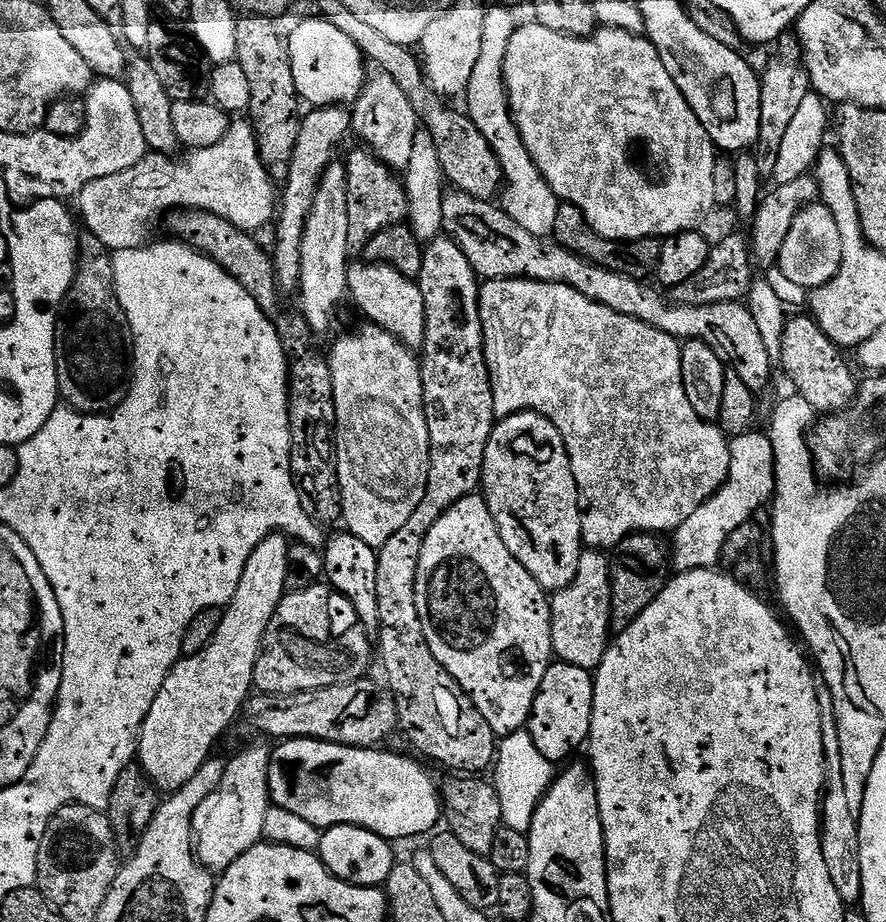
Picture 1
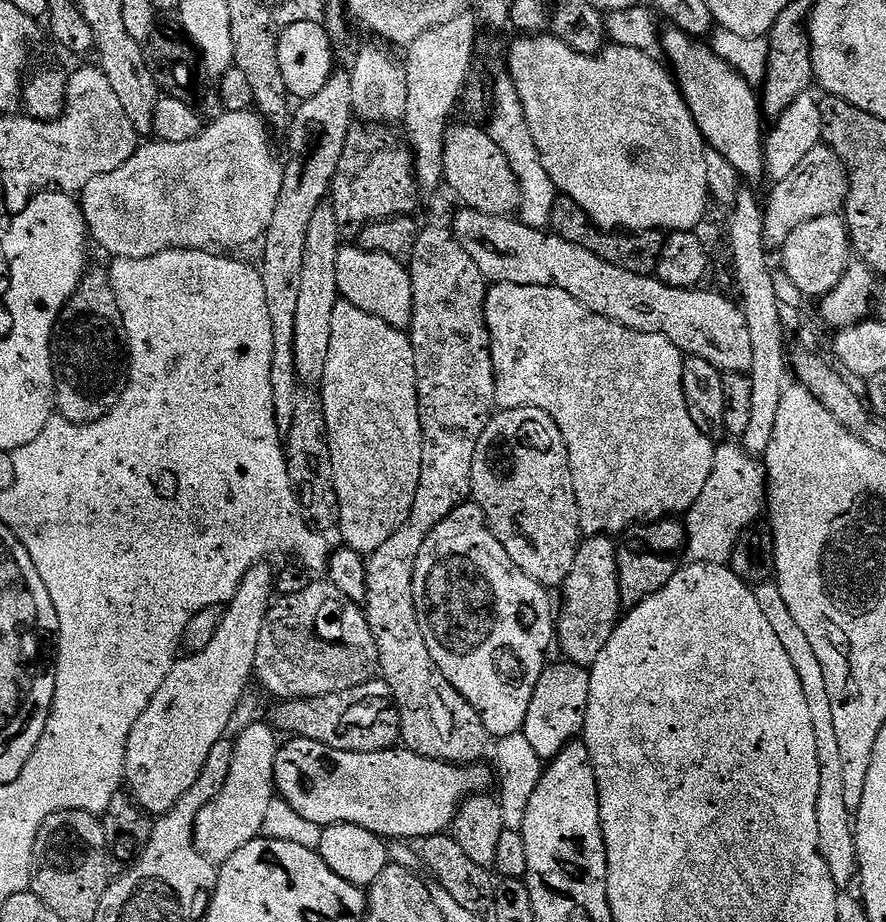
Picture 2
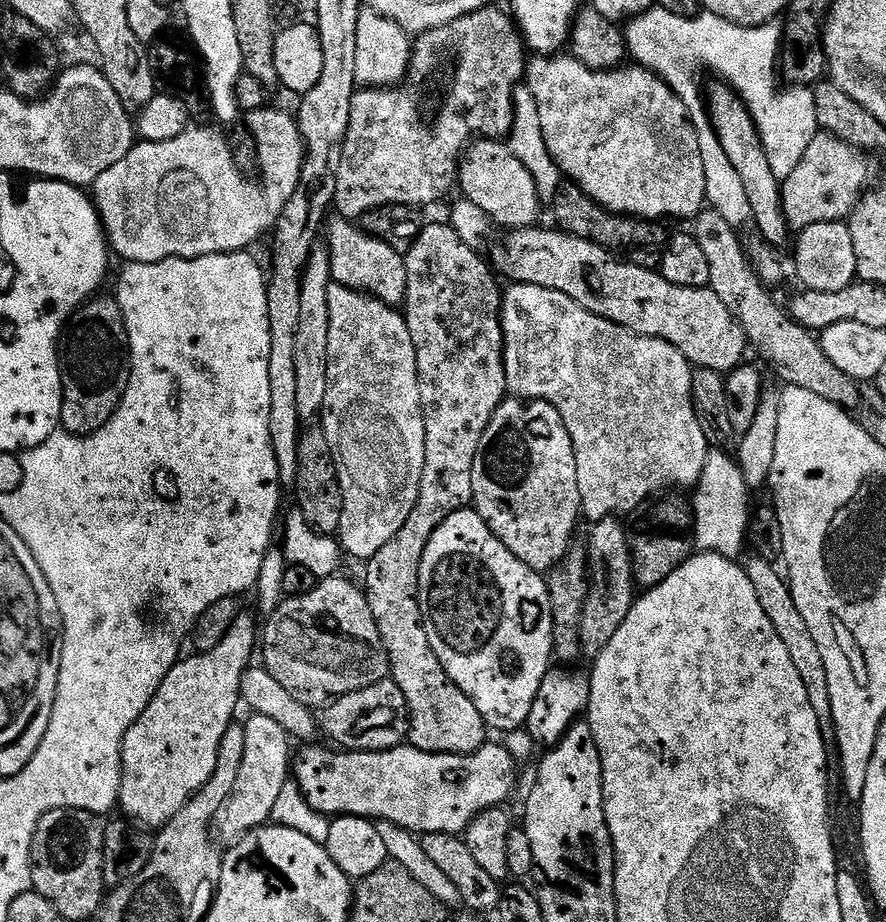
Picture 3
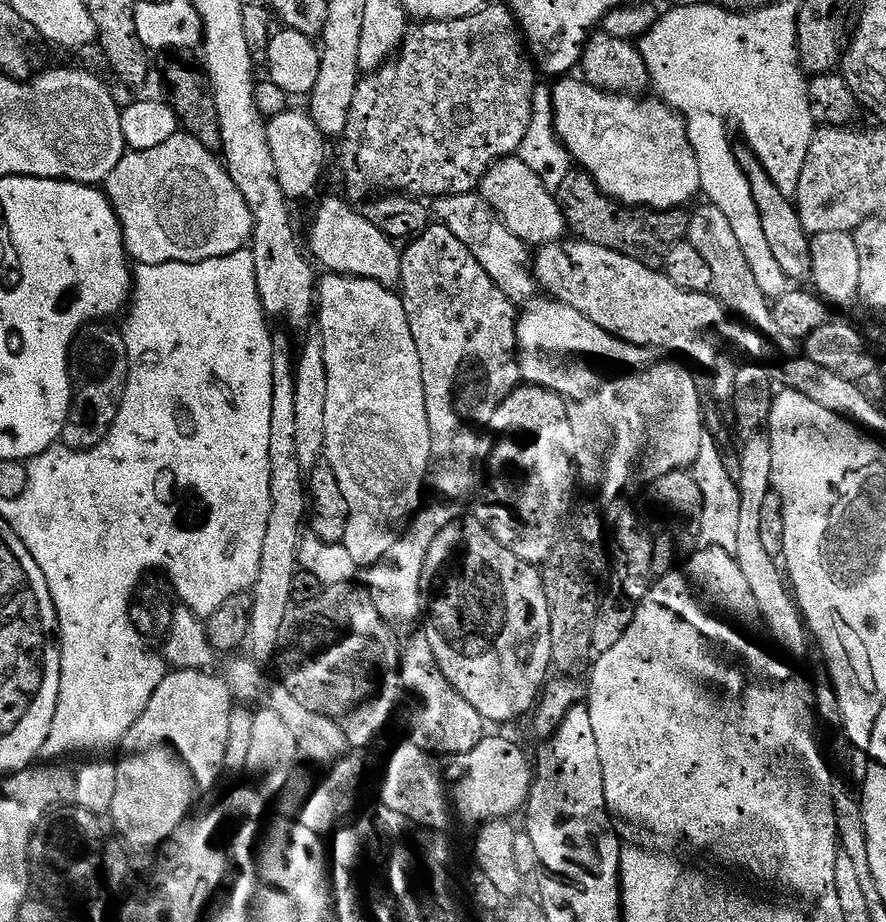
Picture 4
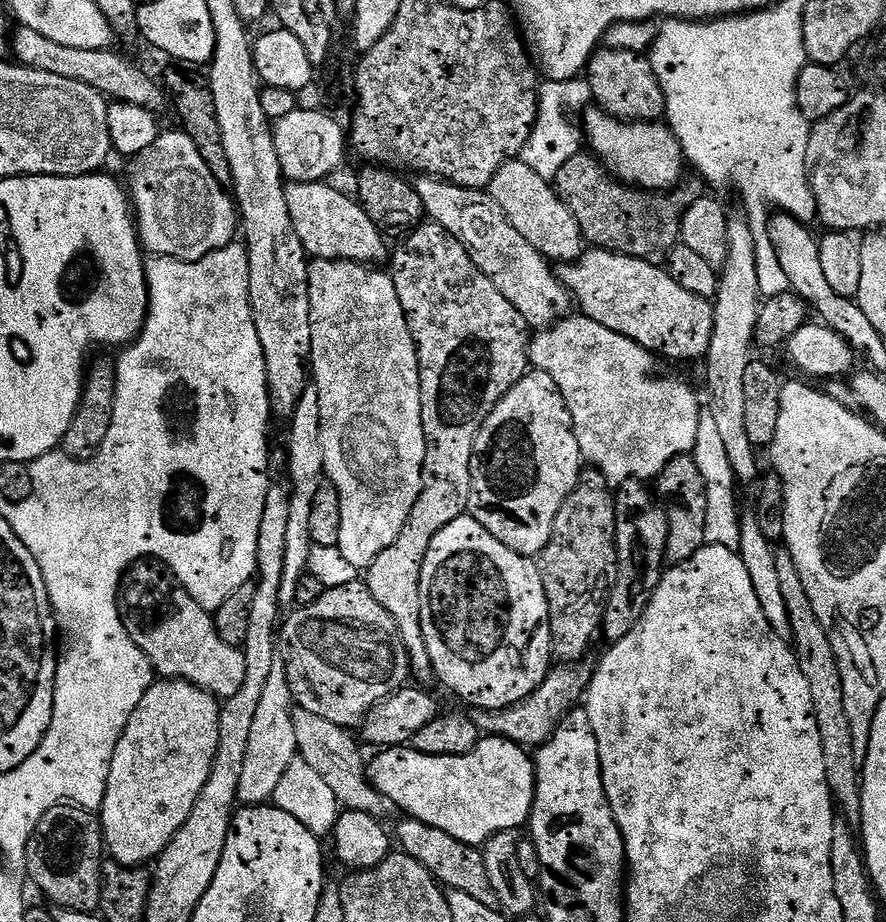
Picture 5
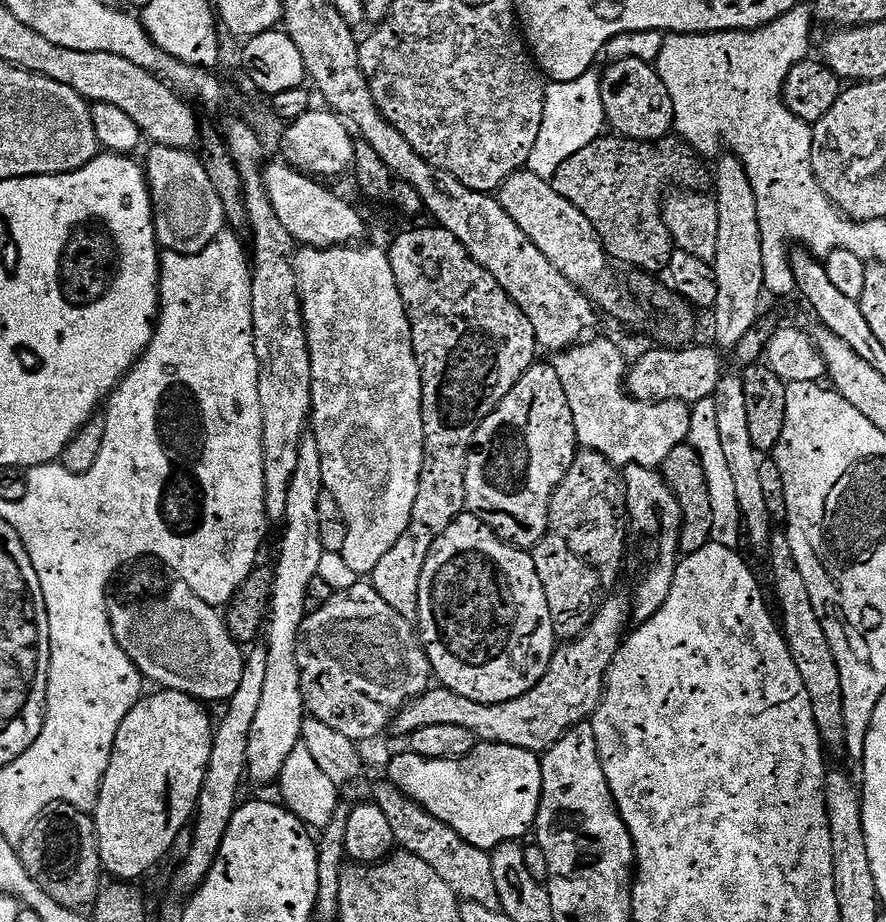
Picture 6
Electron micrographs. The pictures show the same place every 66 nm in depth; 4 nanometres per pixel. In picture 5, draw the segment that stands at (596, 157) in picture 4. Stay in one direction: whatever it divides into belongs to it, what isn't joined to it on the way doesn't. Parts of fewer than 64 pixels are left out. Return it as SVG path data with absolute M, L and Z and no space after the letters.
M599 106L589 107L584 113L582 132L587 147L589 144L588 148L603 161L616 180L659 194L681 183L686 169L684 147L667 123L617 120Z

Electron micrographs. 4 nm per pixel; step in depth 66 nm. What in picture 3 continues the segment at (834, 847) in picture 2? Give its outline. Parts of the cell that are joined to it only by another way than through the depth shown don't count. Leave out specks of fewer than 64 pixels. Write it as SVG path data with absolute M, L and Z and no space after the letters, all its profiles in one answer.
M753 558L746 564L746 571L750 582L754 586L754 594L758 594L758 602L762 602L762 610L766 610L766 618L770 618L770 626L782 638L786 651L794 661L798 675L806 686L806 698L810 698L810 706L814 706L814 714L818 714L818 726L825 744L832 746L836 743L836 727L830 710L830 686L826 686L826 665L822 662L822 654L815 644L802 614L798 614L798 606L794 606L792 592L788 588L785 577L776 573L773 565L767 564L765 560Z

